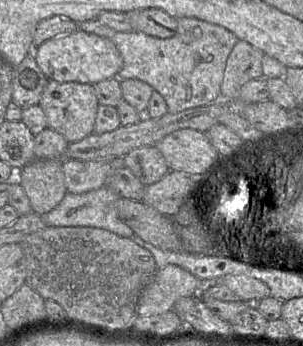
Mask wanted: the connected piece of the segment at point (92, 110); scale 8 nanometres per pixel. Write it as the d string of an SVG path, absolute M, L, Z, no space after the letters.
M48 80L39 105L45 113L48 128L52 128L63 135L69 143L81 141L94 133L99 102L93 85Z

